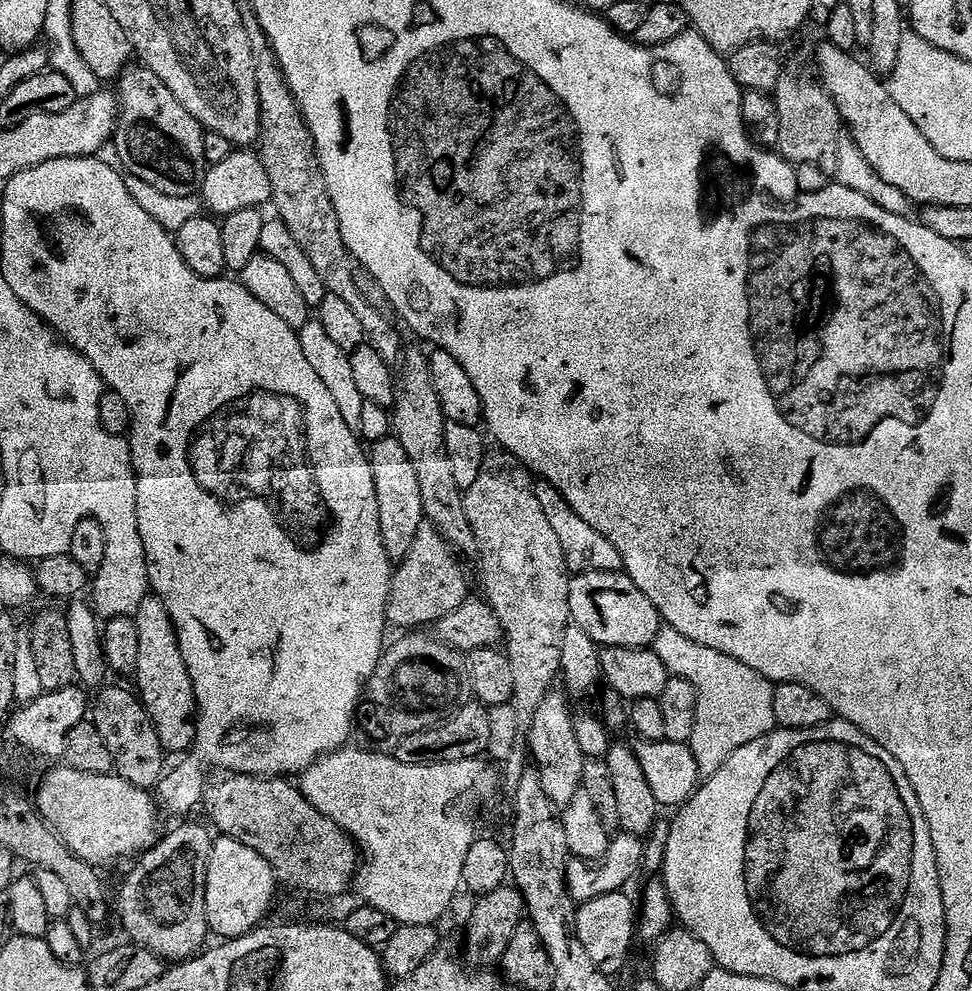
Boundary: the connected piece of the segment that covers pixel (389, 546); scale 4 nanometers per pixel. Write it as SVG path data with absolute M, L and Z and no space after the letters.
M394 436L374 444L369 451L369 460L379 504L379 528L383 549L386 550L388 560L397 564L410 552L419 526L425 523L418 478L415 477L414 466L411 465L406 450Z

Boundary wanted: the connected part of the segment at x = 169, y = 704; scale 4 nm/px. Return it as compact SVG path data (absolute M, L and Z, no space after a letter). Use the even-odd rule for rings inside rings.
M149 594L138 606L134 617L138 626L138 666L134 673L135 687L149 718L158 730L165 753L184 754L196 742L196 722L198 709L194 686L178 646L176 627L172 625L166 606L155 594ZM140 687L140 688L139 688Z

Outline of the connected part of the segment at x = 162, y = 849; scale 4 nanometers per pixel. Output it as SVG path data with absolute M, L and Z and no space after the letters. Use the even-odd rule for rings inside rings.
M184 824L181 828L174 829L165 840L163 837L139 857L140 865L129 874L120 888L120 924L124 927L125 934L132 939L129 941L135 947L150 950L165 962L190 960L209 943L206 878L214 836L207 827L205 828L200 824Z

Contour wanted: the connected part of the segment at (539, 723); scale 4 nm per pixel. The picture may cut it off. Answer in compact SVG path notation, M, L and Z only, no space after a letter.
M549 694L542 706L538 706L538 714L534 714L534 726L530 726L528 747L531 763L542 778L542 790L546 792L546 798L550 798L554 805L565 806L582 790L586 757L578 747L578 734L574 734L576 722L574 712L568 709L569 697L556 695Z

